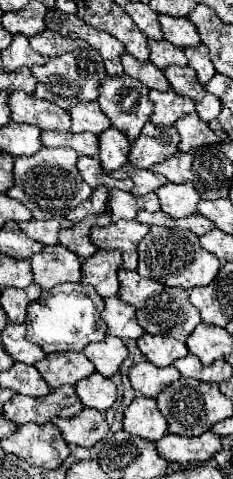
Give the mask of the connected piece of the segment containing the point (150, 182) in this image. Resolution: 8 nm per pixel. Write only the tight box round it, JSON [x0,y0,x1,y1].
[111,164,167,196]

